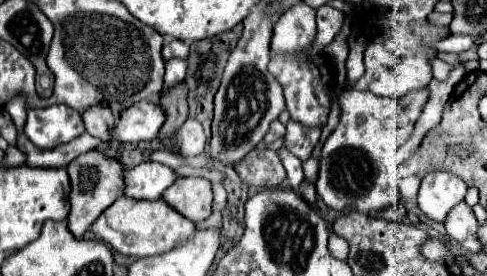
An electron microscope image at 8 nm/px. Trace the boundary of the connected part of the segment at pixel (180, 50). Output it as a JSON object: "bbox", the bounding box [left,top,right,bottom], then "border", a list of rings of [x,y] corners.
{"bbox":[161,38,189,60],"border":[[[167,38],[165,44],[163,44],[163,50],[161,50],[161,56],[163,60],[171,60],[171,58],[181,58],[181,60],[187,60],[189,56],[189,46],[183,42],[183,40],[175,40],[175,38]]]}

